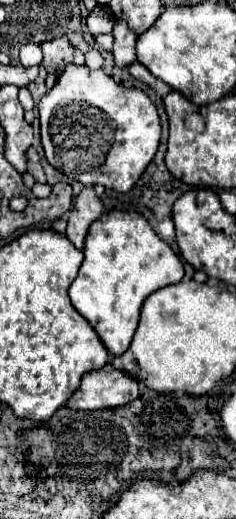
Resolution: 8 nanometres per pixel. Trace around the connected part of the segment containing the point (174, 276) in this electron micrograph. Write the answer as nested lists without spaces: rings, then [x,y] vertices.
[[[106,212],[92,222],[84,244],[84,262],[68,288],[72,306],[90,322],[112,356],[128,350],[138,326],[142,302],[162,286],[180,282],[184,264],[136,212]]]

